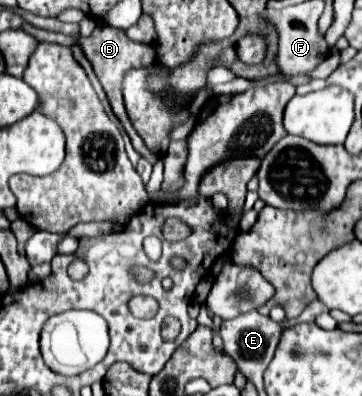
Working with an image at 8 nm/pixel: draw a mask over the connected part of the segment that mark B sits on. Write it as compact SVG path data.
M28 22L22 24L22 30L28 32L30 36L34 36L38 42L50 42L50 44L60 44L60 46L70 46L70 48L78 44L78 46L82 48L84 56L88 58L88 62L92 64L94 74L96 74L96 78L100 80L102 90L106 92L106 98L108 98L108 102L110 102L110 106L112 106L112 112L116 114L116 118L118 118L120 124L124 126L126 134L130 136L134 150L136 150L142 158L146 158L150 164L156 164L156 162L160 160L154 152L148 152L146 144L140 140L140 136L136 136L136 130L132 128L132 124L130 124L130 120L128 120L128 114L126 114L126 110L124 110L124 100L122 100L122 78L124 78L124 74L126 74L128 70L132 70L132 68L148 68L148 66L152 66L152 64L156 62L156 48L154 48L152 44L134 42L134 40L130 40L130 38L126 36L124 30L114 28L114 26L108 26L108 24L98 24L98 26L94 28L94 32L92 32L88 38L84 38L84 36L76 36L76 38L74 38L74 36L64 36L64 34L58 34L58 32L40 30L40 28L34 28L34 26L28 24Z

